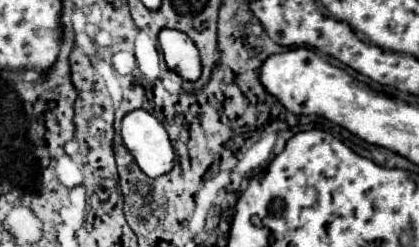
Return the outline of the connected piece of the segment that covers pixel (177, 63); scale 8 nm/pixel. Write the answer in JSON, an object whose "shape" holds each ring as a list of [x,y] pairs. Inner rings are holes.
{"shape":[[[162,29],[160,31],[160,47],[166,59],[166,65],[176,71],[186,81],[196,81],[202,73],[200,55],[194,41],[176,29]]]}

